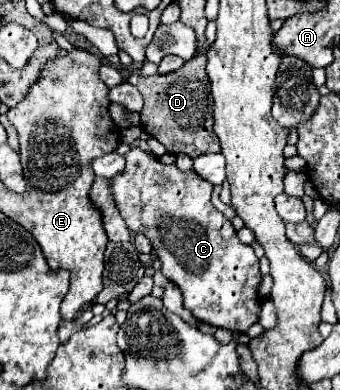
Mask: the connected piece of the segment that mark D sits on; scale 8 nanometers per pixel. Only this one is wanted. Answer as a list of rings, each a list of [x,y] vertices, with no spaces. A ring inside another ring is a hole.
[[[203,53],[195,55],[187,61],[179,71],[167,75],[133,75],[133,83],[143,95],[143,109],[141,109],[141,125],[143,129],[155,137],[165,149],[173,155],[189,155],[197,159],[205,153],[219,153],[219,141],[213,133],[213,99],[211,99],[211,85],[205,71],[207,57]]]

